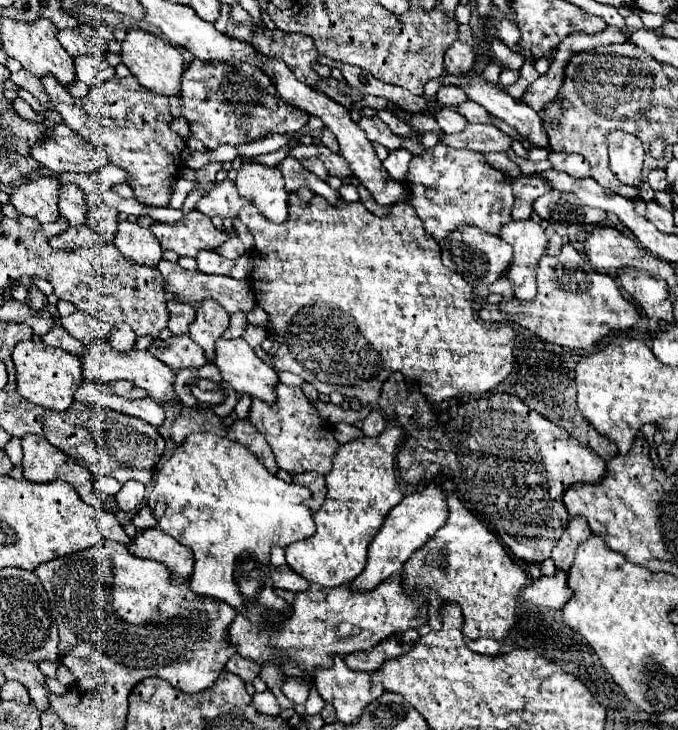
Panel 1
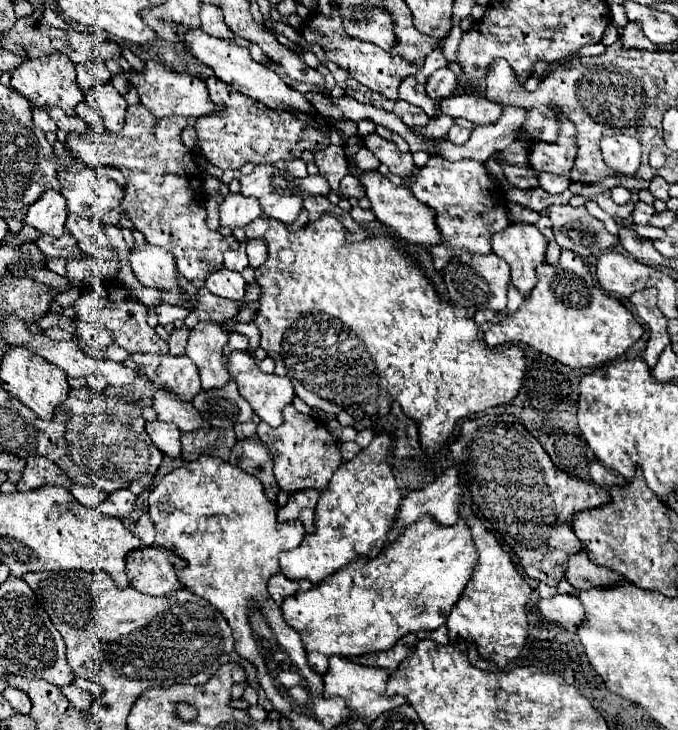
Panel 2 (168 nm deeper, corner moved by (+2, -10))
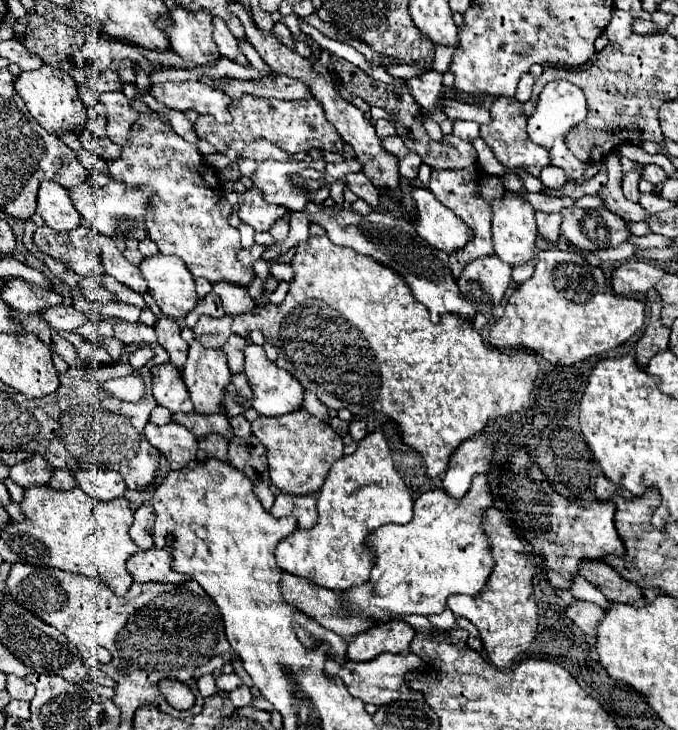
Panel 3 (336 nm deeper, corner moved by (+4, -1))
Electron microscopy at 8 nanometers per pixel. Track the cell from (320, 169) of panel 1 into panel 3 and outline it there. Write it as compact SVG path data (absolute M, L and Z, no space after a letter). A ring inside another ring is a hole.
M255 141L245 149L245 155L241 155L241 159L253 159L253 161L265 161L265 159L277 159L281 153L279 147L273 147L271 143L265 141Z

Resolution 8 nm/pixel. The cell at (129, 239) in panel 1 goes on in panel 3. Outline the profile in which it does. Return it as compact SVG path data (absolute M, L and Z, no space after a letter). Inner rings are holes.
M157 255L145 259L139 269L149 283L151 297L165 317L185 319L187 313L195 309L199 297L195 293L193 275L183 261L169 255Z

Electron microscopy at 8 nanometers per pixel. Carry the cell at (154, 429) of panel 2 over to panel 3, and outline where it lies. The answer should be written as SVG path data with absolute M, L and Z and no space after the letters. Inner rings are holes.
M147 423L145 437L153 447L157 447L169 461L171 469L183 469L191 461L195 461L197 453L197 439L191 431L187 431L183 425L167 423L167 425L153 425Z

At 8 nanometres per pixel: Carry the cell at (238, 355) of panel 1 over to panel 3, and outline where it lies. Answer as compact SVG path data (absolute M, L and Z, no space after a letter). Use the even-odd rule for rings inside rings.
M247 345L245 347L245 375L247 375L247 379L249 379L251 387L253 387L253 393L255 393L253 409L259 415L275 417L275 415L285 415L285 413L291 413L291 411L297 411L297 409L303 407L305 389L285 369L279 369L275 363L271 363L265 357L263 347L259 347L259 345Z

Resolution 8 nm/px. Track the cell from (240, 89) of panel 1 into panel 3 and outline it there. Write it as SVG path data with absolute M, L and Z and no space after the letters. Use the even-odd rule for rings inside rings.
M243 97L235 101L231 109L233 123L221 125L211 115L199 115L195 121L195 131L199 139L209 141L217 147L219 153L227 155L231 161L239 161L243 149L253 141L269 141L283 149L285 153L299 153L309 149L323 149L341 153L343 139L327 119L323 119L323 109L315 99L299 99L299 101L279 101L279 99L257 99L257 97Z

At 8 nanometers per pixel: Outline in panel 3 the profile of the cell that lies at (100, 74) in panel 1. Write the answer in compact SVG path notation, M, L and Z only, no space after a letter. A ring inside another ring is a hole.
M113 91L113 93L103 93L101 101L107 109L107 137L115 145L125 145L129 141L129 131L131 125L137 121L139 113L131 109L129 99L123 95L123 91Z

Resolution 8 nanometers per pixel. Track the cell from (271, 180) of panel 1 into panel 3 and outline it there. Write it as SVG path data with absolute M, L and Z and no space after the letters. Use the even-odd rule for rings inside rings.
M267 159L259 163L257 173L251 177L255 187L259 187L267 199L267 203L289 207L291 211L301 211L305 203L323 203L329 197L331 179L327 179L325 161L275 161Z

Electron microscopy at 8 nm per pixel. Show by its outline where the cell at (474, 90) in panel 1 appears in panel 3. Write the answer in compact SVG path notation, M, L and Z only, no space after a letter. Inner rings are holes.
M551 81L541 91L534 113L529 117L527 133L529 138L541 147L551 147L551 165L561 167L569 179L577 179L587 169L585 163L581 163L563 141L563 135L569 133L587 116L587 101L579 87L575 87L569 81Z

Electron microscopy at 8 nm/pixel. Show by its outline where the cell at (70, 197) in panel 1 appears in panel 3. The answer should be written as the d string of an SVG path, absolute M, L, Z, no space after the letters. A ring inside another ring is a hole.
M91 231L91 241L93 245L97 245L101 249L101 257L105 263L105 269L111 277L115 277L119 283L123 283L125 287L145 295L147 293L147 281L143 279L139 267L131 265L115 247L115 241L111 237L101 235L99 231Z

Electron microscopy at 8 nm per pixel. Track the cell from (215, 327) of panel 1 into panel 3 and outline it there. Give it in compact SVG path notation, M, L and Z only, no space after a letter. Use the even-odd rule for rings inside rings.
M193 341L181 375L195 413L225 413L223 393L231 381L231 373L221 349L205 349L199 341Z

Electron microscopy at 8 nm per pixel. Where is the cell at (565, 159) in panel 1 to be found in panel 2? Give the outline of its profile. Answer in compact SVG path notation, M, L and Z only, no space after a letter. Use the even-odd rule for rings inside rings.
M539 172L539 186L543 190L547 190L549 194L561 194L569 188L571 180L567 176L557 176L557 174L549 174L549 172Z

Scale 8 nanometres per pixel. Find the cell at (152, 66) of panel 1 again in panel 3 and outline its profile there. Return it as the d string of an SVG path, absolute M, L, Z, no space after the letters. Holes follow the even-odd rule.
M185 81L185 83L165 83L165 85L153 85L151 89L151 95L159 101L159 103L165 103L169 109L177 109L177 111L197 111L197 113L209 113L213 115L219 123L229 123L231 121L231 113L229 109L233 107L233 101L223 95L223 91L219 89L213 89L205 83L199 83L199 81Z

